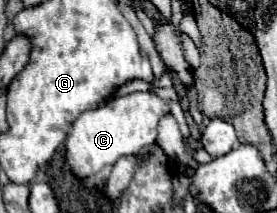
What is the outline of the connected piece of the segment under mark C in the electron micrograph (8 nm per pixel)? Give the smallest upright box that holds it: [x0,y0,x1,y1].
[66,91,170,177]

